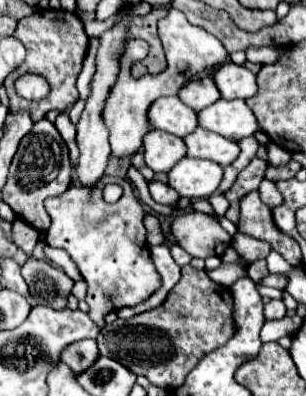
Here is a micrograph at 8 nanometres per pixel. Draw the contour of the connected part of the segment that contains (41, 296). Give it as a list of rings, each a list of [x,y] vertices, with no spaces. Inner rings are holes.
[[[30,256],[22,266],[22,276],[38,304],[56,310],[66,308],[66,296],[70,294],[74,280],[66,276],[64,270],[52,266],[48,260],[38,260]]]

